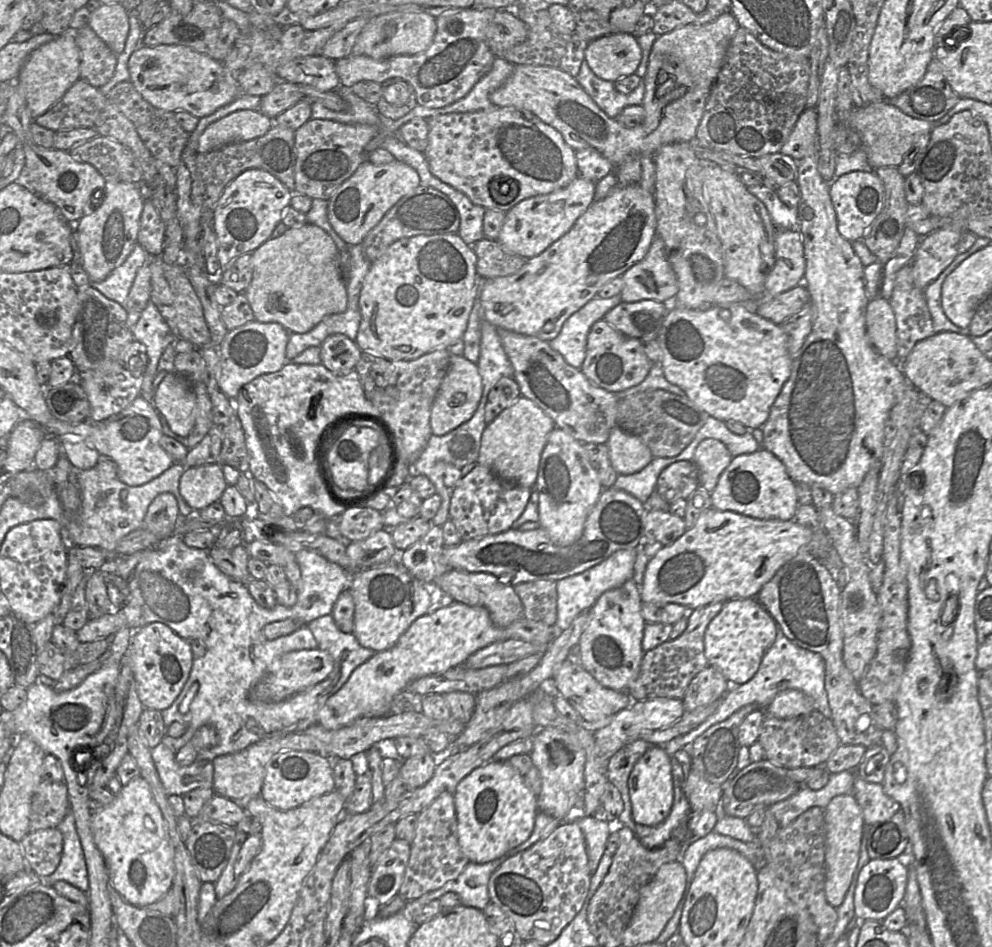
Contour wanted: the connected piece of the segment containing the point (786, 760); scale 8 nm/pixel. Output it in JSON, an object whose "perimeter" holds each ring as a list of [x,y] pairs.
{"perimeter":[[[818,710],[788,719],[779,719],[764,711],[758,741],[765,750],[765,759],[786,769],[824,766],[841,744],[832,720]]]}

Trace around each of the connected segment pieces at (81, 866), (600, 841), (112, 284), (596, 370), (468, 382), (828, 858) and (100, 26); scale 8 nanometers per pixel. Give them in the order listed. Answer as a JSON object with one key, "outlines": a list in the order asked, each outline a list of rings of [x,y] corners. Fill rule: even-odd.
{"outlines":[[[[71,809],[58,825],[58,829],[63,836],[61,860],[52,874],[40,877],[43,879],[41,883],[51,886],[54,882],[65,881],[83,892],[88,892],[89,880],[86,860]]],[[[600,815],[584,816],[576,820],[582,830],[589,860],[591,874],[595,873],[599,862],[606,850],[609,837],[608,822],[601,819]]],[[[136,243],[125,261],[115,268],[104,280],[93,281],[91,285],[107,298],[119,303],[124,308],[139,268],[149,261],[144,248]]],[[[601,319],[591,326],[587,337],[586,356],[580,370],[594,385],[616,393],[642,382],[652,364],[640,340],[623,335]]],[[[450,354],[448,371],[431,408],[432,434],[445,435],[470,420],[478,408],[482,393],[483,382],[477,364],[469,361],[463,355]]],[[[853,794],[835,796],[824,809],[825,819],[825,893],[827,901],[838,908],[844,901],[860,858],[864,829],[863,813]]],[[[121,3],[102,4],[91,12],[88,26],[116,54],[125,48],[129,32],[129,12]]]]}

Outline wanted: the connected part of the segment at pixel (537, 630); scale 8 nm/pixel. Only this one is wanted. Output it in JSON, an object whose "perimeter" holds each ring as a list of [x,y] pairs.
{"perimeter":[[[457,601],[447,607],[432,609],[417,618],[394,646],[376,652],[358,666],[342,688],[329,697],[318,711],[317,723],[327,730],[336,730],[361,717],[386,716],[393,699],[417,678],[442,673],[463,664],[470,655],[497,641],[521,639],[550,644],[562,632],[555,624],[548,626],[525,616],[507,627],[499,627],[492,622],[485,607]]]}

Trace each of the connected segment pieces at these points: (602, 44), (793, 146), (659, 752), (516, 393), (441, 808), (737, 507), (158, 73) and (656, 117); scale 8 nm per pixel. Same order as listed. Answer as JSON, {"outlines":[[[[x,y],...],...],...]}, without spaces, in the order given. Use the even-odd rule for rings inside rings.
{"outlines":[[[[611,33],[590,42],[584,60],[600,79],[615,82],[635,74],[642,49],[634,34]]],[[[816,107],[803,110],[779,153],[788,155],[796,161],[808,154],[817,153],[818,157]]],[[[652,745],[634,765],[628,788],[632,805],[632,818],[636,824],[656,826],[669,815],[673,805],[673,779],[671,755],[663,746]]],[[[503,376],[490,390],[485,407],[485,422],[492,422],[504,409],[510,407],[521,396],[520,387],[514,377]]],[[[444,792],[418,814],[410,858],[398,895],[406,901],[418,899],[456,879],[468,863],[458,842],[454,794]]],[[[763,447],[756,452],[733,457],[709,493],[715,509],[756,519],[794,520],[799,505],[795,482],[788,475],[785,465]]],[[[140,46],[129,58],[128,71],[130,82],[151,105],[164,111],[186,111],[199,119],[243,94],[222,62],[185,46]]],[[[726,12],[721,14],[717,19],[715,19],[710,23],[706,23],[706,24],[692,23],[692,24],[684,25],[659,36],[653,44],[653,47],[649,56],[649,60],[648,60],[647,71],[645,76],[643,77],[643,81],[645,83],[645,94],[644,94],[642,106],[643,106],[643,109],[645,110],[645,118],[643,123],[640,126],[635,128],[627,128],[623,126],[621,123],[619,123],[616,119],[612,119],[608,117],[598,107],[598,105],[593,101],[593,99],[585,92],[585,90],[580,86],[580,84],[576,81],[576,79],[573,78],[568,73],[560,70],[559,68],[546,67],[546,66],[534,66],[534,65],[515,65],[514,71],[512,75],[509,77],[509,79],[501,87],[496,89],[490,95],[489,98],[491,103],[494,106],[499,106],[501,108],[514,107],[517,109],[531,112],[532,114],[537,116],[542,122],[553,127],[559,133],[561,133],[565,143],[569,147],[571,147],[574,151],[580,151],[584,149],[596,150],[599,154],[601,154],[604,158],[606,158],[611,162],[611,164],[614,166],[614,172],[615,172],[615,167],[621,164],[627,156],[634,155],[634,154],[655,155],[659,151],[659,149],[666,144],[689,143],[692,139],[696,138],[697,128],[703,116],[704,108],[706,106],[706,102],[708,100],[711,88],[716,82],[717,77],[722,69],[728,46],[739,28],[740,26],[735,16],[731,12]]]]}

